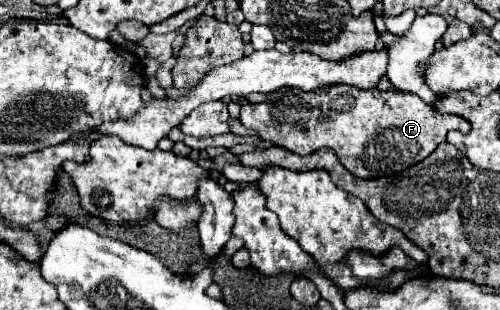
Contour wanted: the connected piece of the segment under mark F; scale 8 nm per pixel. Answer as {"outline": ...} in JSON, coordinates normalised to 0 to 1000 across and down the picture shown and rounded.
{"outline":[[[660,274],[620,300],[576,281],[556,287],[528,332],[492,332],[480,358],[480,397],[512,416],[528,455],[596,500],[660,474],[700,558],[732,577],[788,565],[852,513],[892,455],[892,429],[904,416],[920,429],[940,423],[932,384],[876,365],[868,339],[848,332],[832,306],[760,287],[728,294],[704,274]]]}

